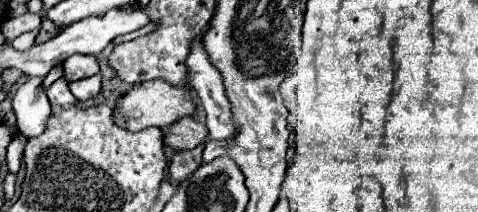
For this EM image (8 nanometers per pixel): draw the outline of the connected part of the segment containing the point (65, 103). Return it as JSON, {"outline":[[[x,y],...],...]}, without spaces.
{"outline":[[[64,76],[58,78],[46,92],[48,92],[50,104],[52,104],[54,108],[68,108],[68,106],[76,104],[76,96],[70,92],[68,80],[66,80]]]}

